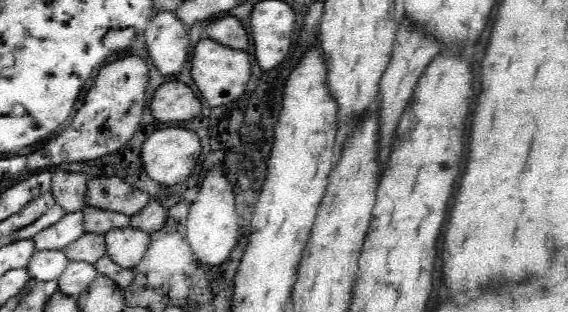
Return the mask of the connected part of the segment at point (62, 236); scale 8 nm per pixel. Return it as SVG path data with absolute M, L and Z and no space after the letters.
M77 211L67 213L57 224L41 230L32 239L38 250L63 250L84 233L84 214Z

